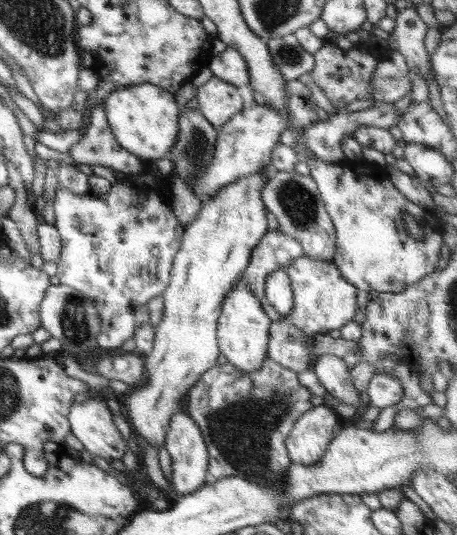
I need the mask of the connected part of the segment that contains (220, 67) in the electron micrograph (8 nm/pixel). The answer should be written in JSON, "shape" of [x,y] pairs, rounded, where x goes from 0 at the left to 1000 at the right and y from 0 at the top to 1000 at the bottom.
{"shape":[[[497,90],[488,99],[466,110],[457,123],[466,142],[497,151],[497,155],[516,161],[538,161],[547,155],[545,129],[532,107],[519,93]]]}

